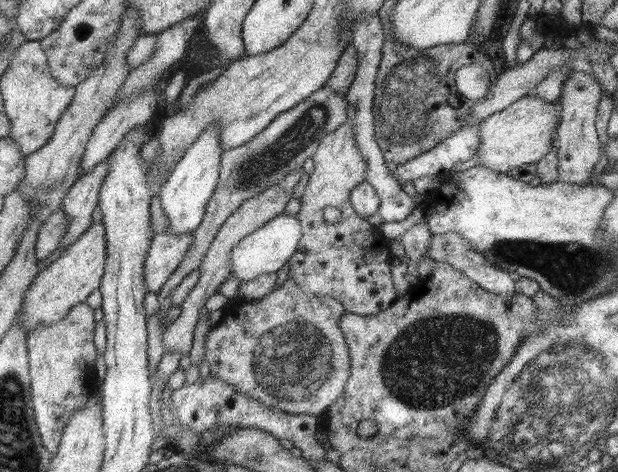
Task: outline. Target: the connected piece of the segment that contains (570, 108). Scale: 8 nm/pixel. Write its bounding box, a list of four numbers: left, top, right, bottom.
[555,71,601,185]

